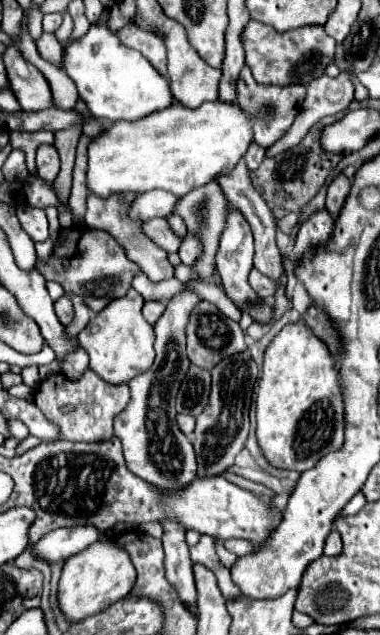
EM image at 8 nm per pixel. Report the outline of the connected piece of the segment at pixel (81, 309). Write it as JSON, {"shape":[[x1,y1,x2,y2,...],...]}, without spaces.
{"shape":[[67,293,67,295,69,295,69,299,71,299,71,303,75,305,75,319,71,321,71,325,67,325,67,333,73,333,73,337,75,337,75,335,87,325,91,313,89,313,89,307,85,305,83,297,79,297,79,295,75,295,75,293]]}

